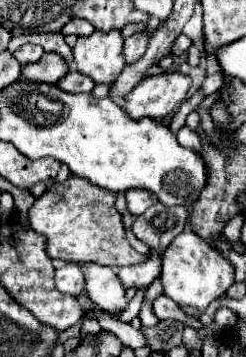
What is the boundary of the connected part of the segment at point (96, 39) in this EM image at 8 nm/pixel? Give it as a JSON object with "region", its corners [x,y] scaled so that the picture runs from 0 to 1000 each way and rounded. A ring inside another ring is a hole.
{"region":[[[378,87],[362,104],[321,104],[297,132],[313,199],[370,216],[386,232],[451,238],[508,176],[492,160],[500,104],[492,87]]]}

